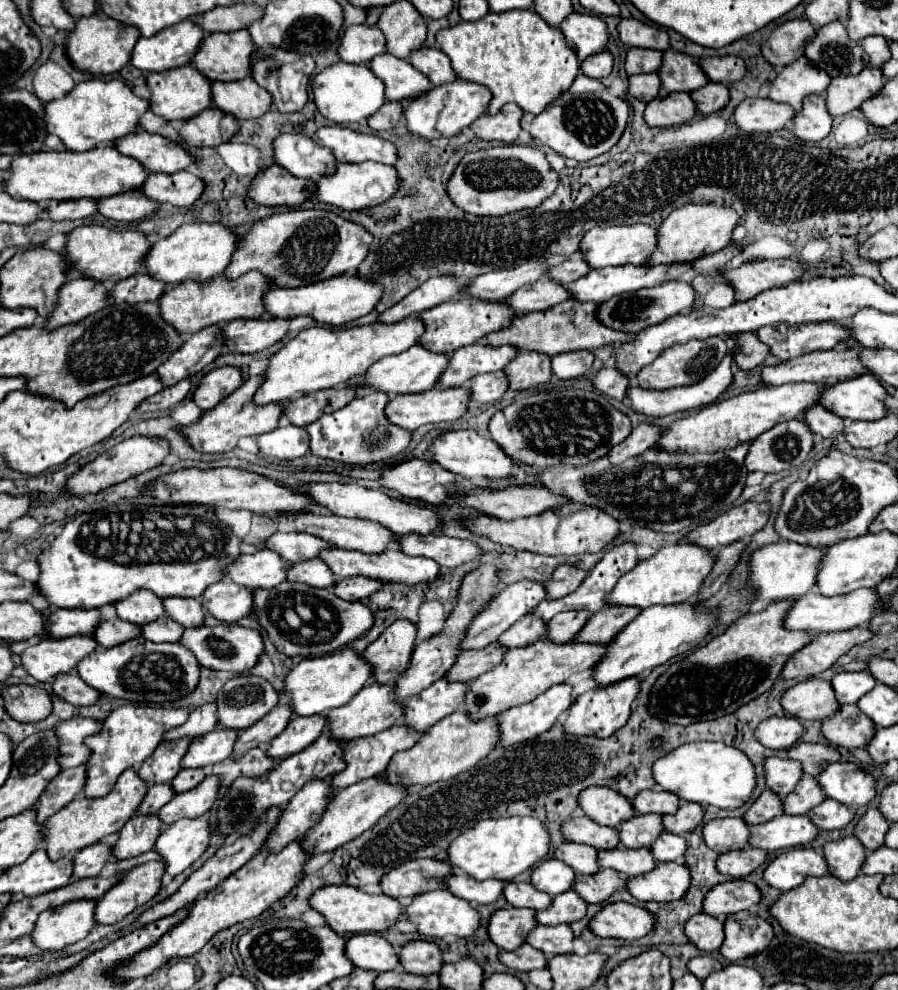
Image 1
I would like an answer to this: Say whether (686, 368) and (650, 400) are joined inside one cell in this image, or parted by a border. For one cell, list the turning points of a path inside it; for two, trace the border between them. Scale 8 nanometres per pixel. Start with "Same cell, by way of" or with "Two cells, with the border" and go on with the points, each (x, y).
Two cells, with the border (635, 380), (644, 389), (658, 391), (690, 386), (705, 379), (706, 375), (709, 375), (722, 362), (722, 359), (729, 353), (730, 349)

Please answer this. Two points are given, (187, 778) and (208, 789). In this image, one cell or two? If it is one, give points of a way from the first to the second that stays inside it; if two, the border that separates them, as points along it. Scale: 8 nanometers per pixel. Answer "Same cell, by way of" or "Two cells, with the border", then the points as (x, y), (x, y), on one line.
Two cells, with the border (177, 794), (184, 793), (184, 791), (189, 791), (190, 789), (197, 787), (200, 783), (202, 783), (202, 781), (204, 781), (208, 774)

